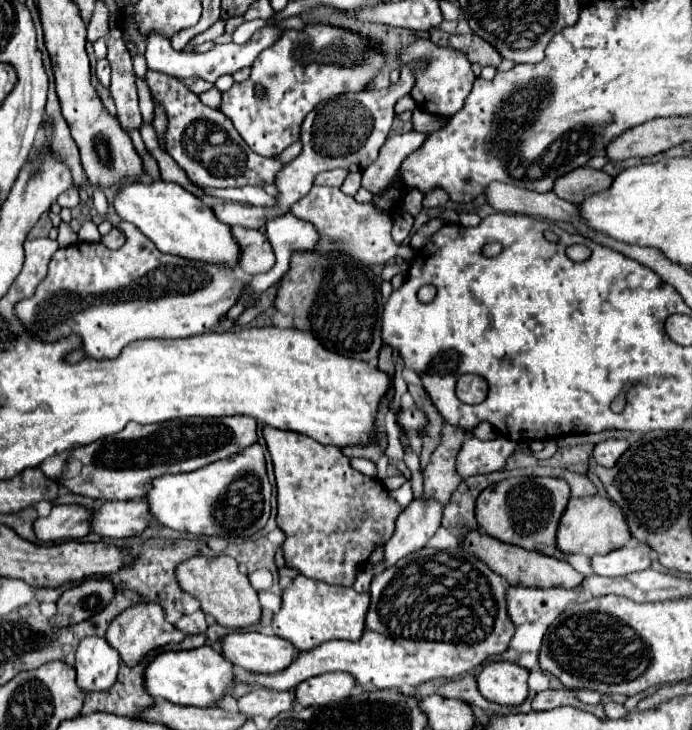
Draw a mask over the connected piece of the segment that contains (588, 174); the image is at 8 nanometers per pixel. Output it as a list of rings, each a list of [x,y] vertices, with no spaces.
[[[580,166],[554,182],[554,192],[572,204],[580,204],[588,194],[606,190],[612,184],[612,176],[602,170]]]

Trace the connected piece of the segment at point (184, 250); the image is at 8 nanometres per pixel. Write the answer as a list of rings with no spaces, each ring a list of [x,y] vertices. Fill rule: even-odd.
[[[124,182],[120,184],[112,206],[124,222],[134,224],[164,254],[176,254],[202,262],[224,262],[230,266],[238,264],[238,248],[236,240],[230,234],[230,228],[222,226],[222,222],[216,222],[212,210],[176,182]]]

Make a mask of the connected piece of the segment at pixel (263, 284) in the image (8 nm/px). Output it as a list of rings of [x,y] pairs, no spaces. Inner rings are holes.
[[[286,212],[280,218],[270,218],[266,222],[266,236],[274,248],[276,264],[266,274],[258,274],[250,280],[250,288],[256,296],[276,284],[286,272],[290,254],[294,250],[314,250],[320,242],[320,234],[310,222],[298,220],[294,214]]]

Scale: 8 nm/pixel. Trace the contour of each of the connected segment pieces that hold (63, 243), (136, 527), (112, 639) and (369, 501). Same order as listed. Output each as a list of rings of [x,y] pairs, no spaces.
[[[61,221],[58,228],[57,242],[60,249],[65,248],[72,244],[76,244],[76,242],[78,242],[78,235],[71,229],[69,224]]]
[[[144,500],[104,502],[92,512],[92,534],[100,538],[130,538],[144,532],[150,522],[150,512]]]
[[[152,602],[144,604],[136,604],[136,606],[130,606],[128,610],[120,612],[112,622],[110,622],[110,628],[106,632],[106,640],[110,642],[112,648],[116,648],[120,652],[120,658],[124,664],[128,666],[136,666],[150,650],[156,650],[156,648],[162,648],[170,642],[180,642],[184,638],[184,634],[172,626],[170,622],[166,622],[164,618],[164,610],[162,606],[156,606]]]
[[[266,426],[262,430],[264,438],[266,438],[266,444],[268,444],[268,450],[270,450],[270,456],[272,456],[272,462],[274,462],[274,474],[276,474],[276,486],[278,486],[278,516],[276,516],[276,524],[278,528],[286,534],[286,540],[282,544],[282,552],[284,552],[284,560],[286,560],[286,566],[288,568],[294,568],[298,570],[300,574],[308,576],[308,578],[314,578],[314,580],[322,580],[322,582],[328,582],[328,584],[340,584],[340,586],[352,586],[354,580],[356,580],[356,574],[358,570],[368,562],[370,554],[374,552],[376,546],[384,546],[390,536],[394,534],[394,522],[398,518],[398,514],[404,510],[394,498],[390,498],[390,492],[384,488],[384,484],[376,478],[370,478],[370,476],[364,476],[360,474],[358,470],[354,470],[350,466],[350,458],[346,458],[340,448],[336,446],[324,446],[312,438],[304,438],[304,434],[288,434],[288,430],[272,430],[270,426]]]

